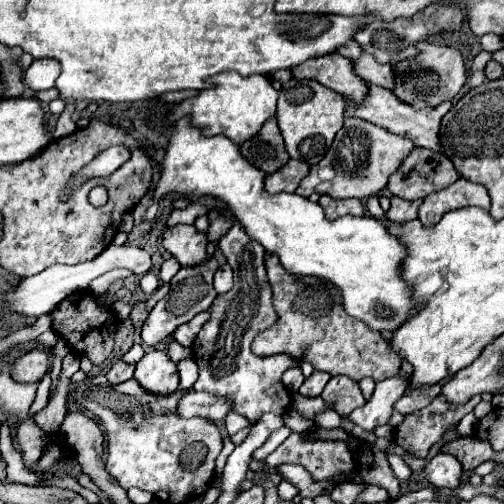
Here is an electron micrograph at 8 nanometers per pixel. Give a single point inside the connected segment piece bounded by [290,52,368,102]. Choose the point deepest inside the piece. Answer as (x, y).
(335, 71)

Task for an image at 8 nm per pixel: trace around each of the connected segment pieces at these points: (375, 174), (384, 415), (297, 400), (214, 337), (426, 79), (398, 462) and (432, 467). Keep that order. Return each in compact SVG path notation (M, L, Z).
M346 118L324 160L310 168L308 176L296 188L296 194L304 198L308 198L312 192L328 194L332 198L370 198L386 186L388 176L400 168L402 160L410 154L412 148L414 144L404 136L392 134L360 118Z
M396 374L384 382L376 384L372 400L368 400L364 406L350 412L350 420L364 430L372 432L374 426L388 424L394 402L408 390L408 374Z
M300 394L294 396L294 408L296 408L298 412L302 412L302 414L304 414L306 418L310 418L310 420L314 420L314 416L316 416L318 412L326 410L326 406L324 406L324 402L322 402L320 396L318 396L318 398L304 398L304 396L300 396Z
M236 222L228 236L218 242L218 248L234 270L234 286L230 292L216 296L210 308L210 318L194 340L192 354L200 366L200 376L192 388L232 400L232 410L254 424L264 412L284 414L290 406L292 398L282 384L282 374L296 366L296 360L286 354L258 358L250 350L252 340L278 318L272 306L272 292L264 268L264 246L252 240L244 232L244 226Z
M428 42L416 44L416 58L396 62L394 70L394 96L414 108L436 108L438 104L454 98L466 82L466 68L456 48L444 48Z
M388 454L388 461L399 481L410 480L412 471L401 457L395 454Z
M438 452L428 464L428 480L438 488L458 488L460 486L460 462L444 452Z

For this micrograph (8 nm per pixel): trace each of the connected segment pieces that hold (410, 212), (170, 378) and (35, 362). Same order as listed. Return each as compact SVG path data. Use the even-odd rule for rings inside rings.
M392 196L390 202L392 202L392 206L390 206L390 210L386 212L386 216L388 216L390 222L394 222L394 224L404 224L404 222L410 222L410 220L416 220L416 218L418 218L418 208L420 208L422 200L410 202L410 200L402 200L402 198Z
M148 352L136 364L134 380L152 394L164 396L178 390L178 370L176 364L166 356L166 352Z
M42 348L30 350L12 364L12 378L24 384L40 382L42 376L48 372L48 358L50 358L48 350Z

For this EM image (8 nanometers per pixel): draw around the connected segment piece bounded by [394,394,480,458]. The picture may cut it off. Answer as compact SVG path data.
M436 396L420 412L410 412L404 416L402 424L394 432L394 442L406 452L426 458L428 450L444 438L448 430L454 430L456 424L476 408L480 396L474 396L468 404L448 404L444 396Z

